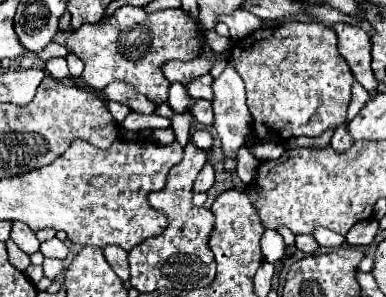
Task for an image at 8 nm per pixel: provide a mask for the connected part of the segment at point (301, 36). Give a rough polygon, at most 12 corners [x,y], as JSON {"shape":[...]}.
{"shape":[[319,23],[231,49],[259,141],[345,123],[353,75]]}

